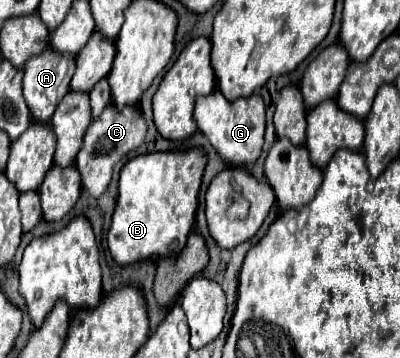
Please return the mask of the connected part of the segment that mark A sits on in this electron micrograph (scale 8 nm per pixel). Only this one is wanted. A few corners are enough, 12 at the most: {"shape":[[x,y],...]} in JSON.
{"shape":[[46,48],[24,66],[24,98],[50,122],[68,92],[74,56]]}

